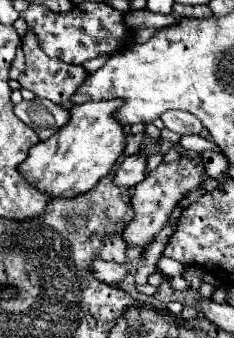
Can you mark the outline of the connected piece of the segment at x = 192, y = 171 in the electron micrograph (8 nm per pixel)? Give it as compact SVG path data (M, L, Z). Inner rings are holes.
M181 156L179 162L173 164L159 164L159 168L155 172L151 172L143 182L139 182L135 186L135 196L131 198L131 206L133 206L133 220L131 224L127 224L127 228L123 230L123 240L127 242L129 248L141 248L145 250L147 246L151 246L155 242L155 236L163 230L169 214L173 212L173 208L177 206L179 198L191 190L195 190L199 186L199 182L203 180L203 164L193 162L185 156Z

